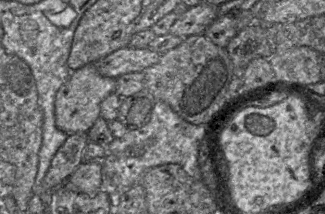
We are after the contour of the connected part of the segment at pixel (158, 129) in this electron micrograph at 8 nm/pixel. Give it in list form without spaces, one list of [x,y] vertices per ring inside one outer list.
[[[156,100],[152,117],[149,122],[139,129],[128,130],[121,138],[114,140],[107,147],[105,162],[102,163],[110,169],[114,169],[112,181],[118,186],[131,187],[137,184],[142,175],[151,168],[164,164],[179,164],[184,167],[187,174],[194,179],[202,179],[198,168],[198,153],[204,134],[204,125],[194,125],[184,120],[167,103]]]

